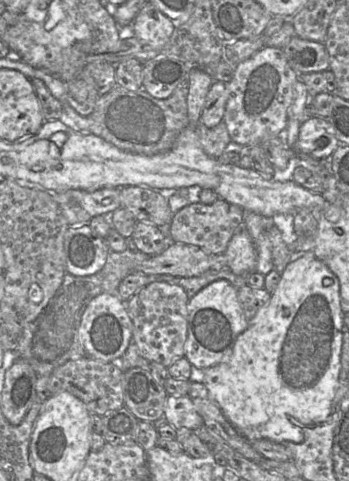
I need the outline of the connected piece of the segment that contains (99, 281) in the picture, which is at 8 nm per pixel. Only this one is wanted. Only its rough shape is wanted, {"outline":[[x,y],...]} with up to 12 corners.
{"outline":[[110,250],[97,273],[66,272],[38,317],[23,326],[17,357],[39,377],[87,356],[79,333],[99,294],[148,258]]}

